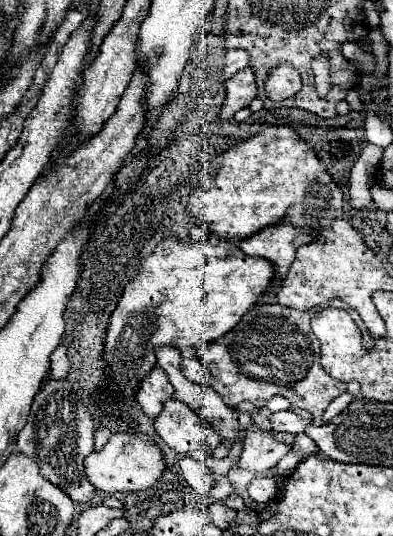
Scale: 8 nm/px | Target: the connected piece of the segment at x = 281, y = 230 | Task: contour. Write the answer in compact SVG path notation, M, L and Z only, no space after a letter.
M279 223L279 227L269 227L259 231L259 235L251 235L251 239L239 241L239 249L247 255L257 255L265 257L273 267L275 267L275 277L271 279L271 285L267 291L261 295L263 303L273 303L277 297L277 291L281 289L283 277L287 275L295 249L303 243L311 243L313 237L301 233L295 227L287 227L287 223Z

